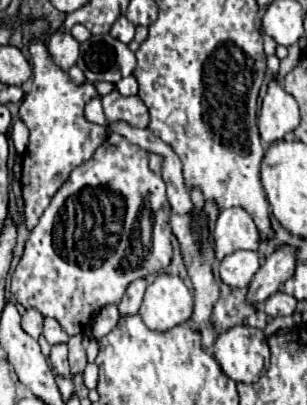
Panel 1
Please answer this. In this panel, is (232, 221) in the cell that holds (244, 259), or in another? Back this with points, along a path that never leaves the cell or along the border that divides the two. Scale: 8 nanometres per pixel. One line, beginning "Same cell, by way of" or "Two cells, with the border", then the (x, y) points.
Two cells, with the border (218, 264), (222, 261), (222, 258), (224, 258), (224, 256), (228, 256), (229, 253), (236, 252), (236, 250), (258, 251)

